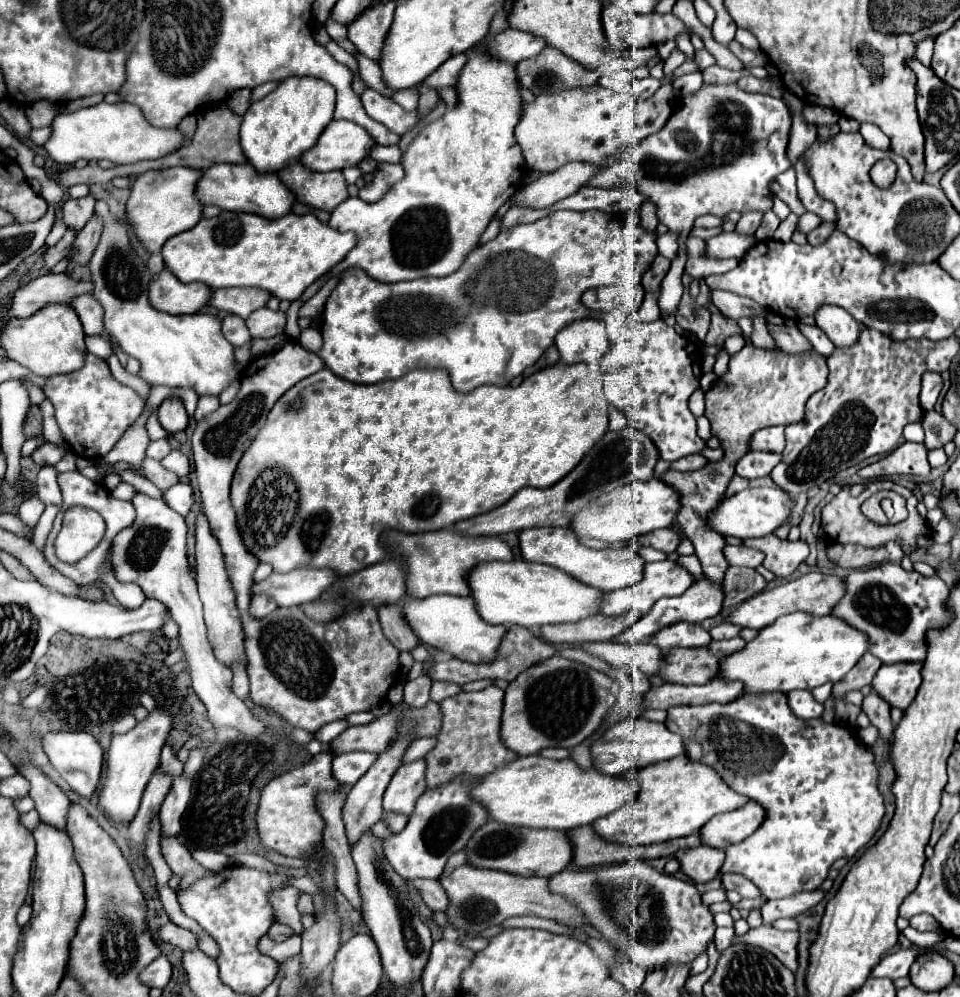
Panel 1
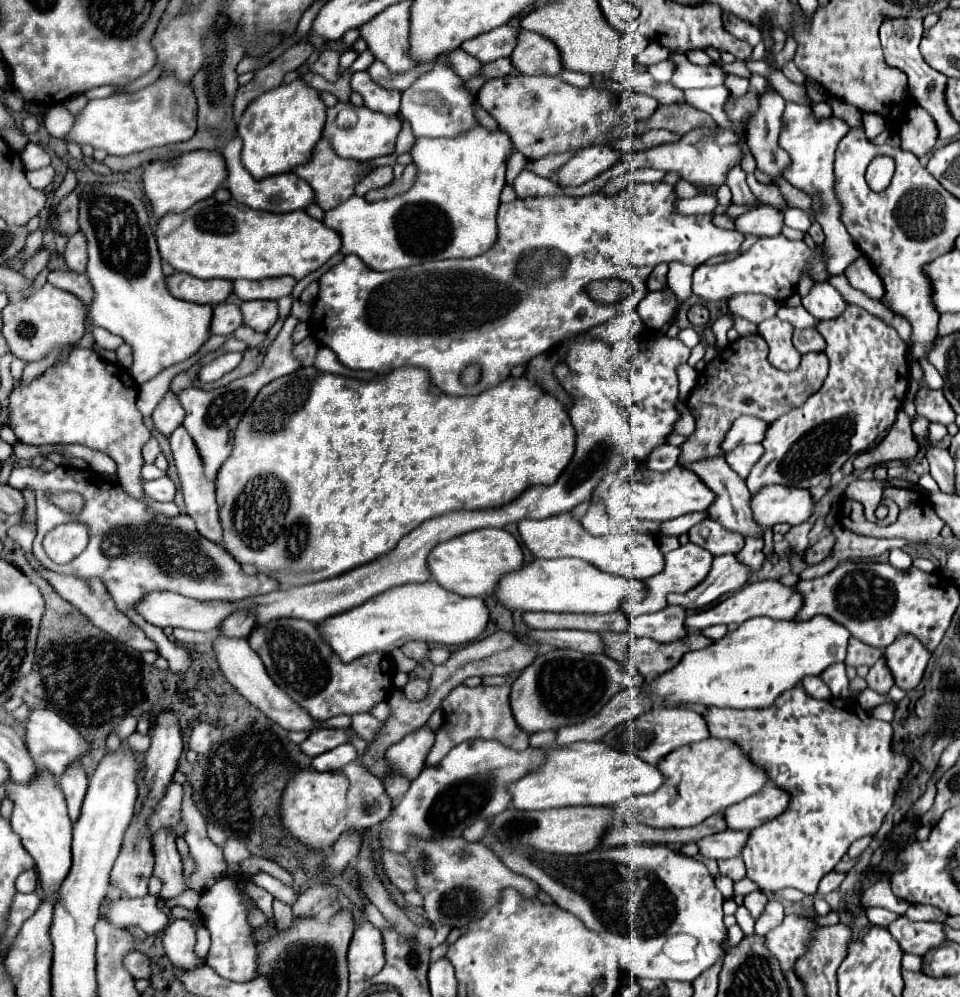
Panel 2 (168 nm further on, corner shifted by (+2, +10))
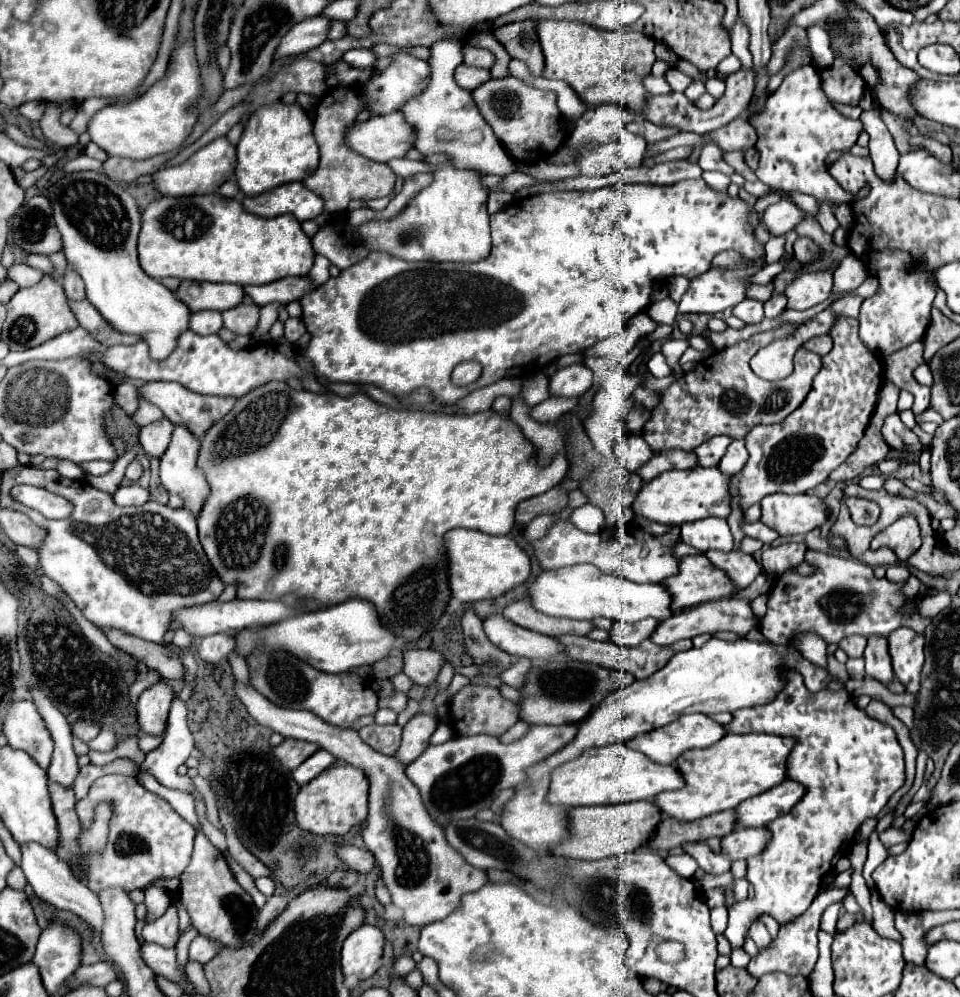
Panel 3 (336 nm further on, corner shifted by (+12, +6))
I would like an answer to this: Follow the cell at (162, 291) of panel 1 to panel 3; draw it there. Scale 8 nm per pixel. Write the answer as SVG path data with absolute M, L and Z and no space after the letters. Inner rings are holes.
M181 281L175 297L185 303L191 312L201 310L225 311L237 307L243 301L243 287L223 283L195 283L195 281Z

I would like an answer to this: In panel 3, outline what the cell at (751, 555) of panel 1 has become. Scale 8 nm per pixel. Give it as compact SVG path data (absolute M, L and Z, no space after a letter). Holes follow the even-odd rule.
M707 517L707 521L689 521L681 525L681 541L699 551L735 547L729 525L721 517Z

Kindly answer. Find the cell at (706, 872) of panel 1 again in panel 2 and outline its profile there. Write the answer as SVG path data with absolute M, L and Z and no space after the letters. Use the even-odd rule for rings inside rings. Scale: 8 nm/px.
M723 831L723 833L715 833L713 837L703 837L697 841L699 847L699 855L707 857L707 859L729 859L729 857L737 857L743 849L747 841L747 833L745 831Z

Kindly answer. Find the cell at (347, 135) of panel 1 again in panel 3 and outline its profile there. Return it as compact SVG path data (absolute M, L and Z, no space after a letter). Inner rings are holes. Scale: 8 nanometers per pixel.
M401 111L389 113L389 115L373 115L365 123L355 123L347 133L347 145L361 153L363 157L369 157L373 161L387 163L395 157L405 157L409 149L413 149L415 143L415 129L405 121Z

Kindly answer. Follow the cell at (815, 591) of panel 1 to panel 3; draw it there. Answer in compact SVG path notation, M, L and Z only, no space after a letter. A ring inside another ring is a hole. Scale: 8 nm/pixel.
M727 597L727 599L701 603L697 607L689 607L689 609L683 609L683 611L675 613L675 617L669 617L667 621L657 623L657 627L655 627L655 631L651 633L649 639L653 643L657 643L657 645L671 645L671 643L681 641L681 639L693 639L693 637L703 635L703 633L713 635L717 631L733 631L737 635L745 635L751 629L755 629L757 625L759 625L759 621L755 619L747 599L731 599L731 597Z

